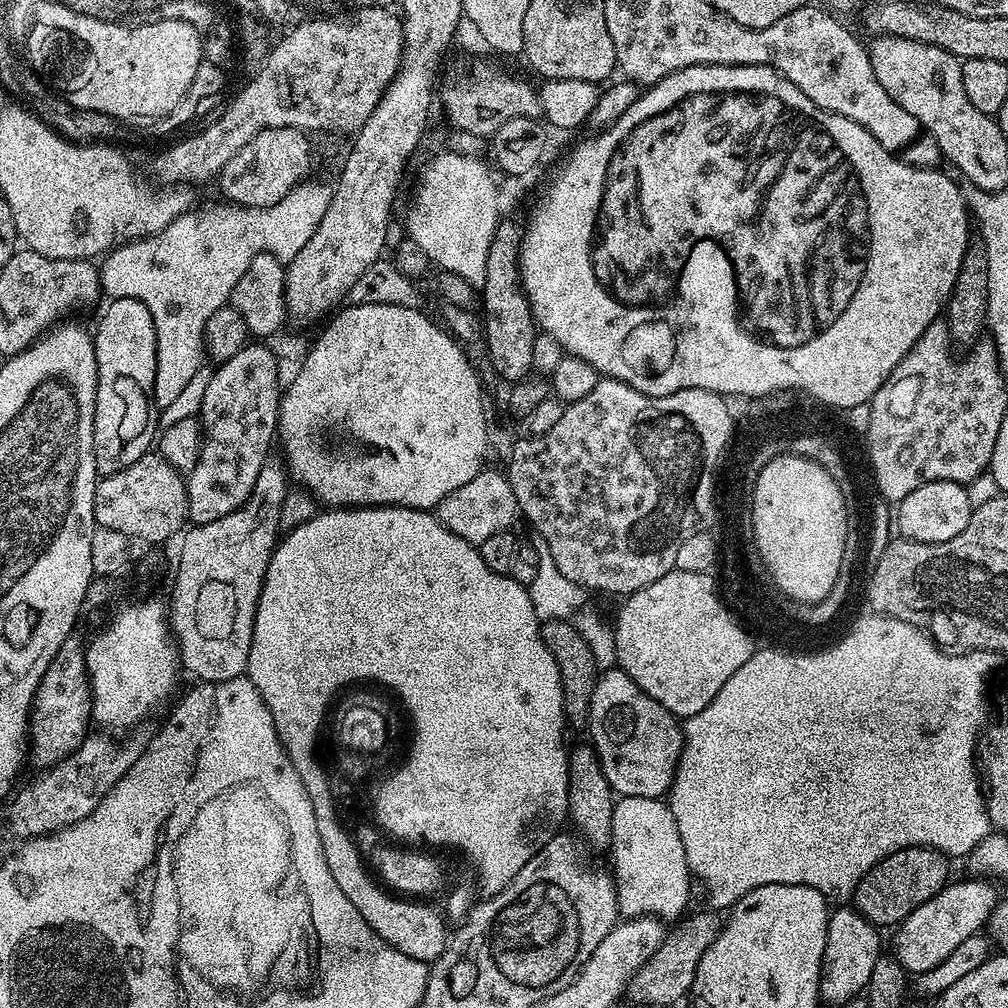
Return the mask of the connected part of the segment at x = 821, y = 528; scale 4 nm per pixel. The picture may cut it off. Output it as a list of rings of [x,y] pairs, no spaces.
[[[780,460],[772,468],[762,470],[760,475],[760,492],[756,492],[756,532],[760,532],[760,549],[763,561],[776,575],[779,588],[790,594],[798,603],[817,601],[825,597],[834,586],[839,570],[846,560],[844,539],[844,504],[840,504],[843,494],[836,492],[836,484],[812,468],[804,460]]]

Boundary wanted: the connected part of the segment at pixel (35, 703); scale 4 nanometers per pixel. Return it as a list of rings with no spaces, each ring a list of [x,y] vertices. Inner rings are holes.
[[[71,642],[61,644],[55,655],[47,661],[47,664],[48,669],[45,670],[44,677],[39,677],[36,695],[32,697],[32,711],[28,713],[30,756],[31,759],[32,756],[36,759],[36,764],[40,770],[51,768],[75,751],[89,735],[88,724],[90,725],[92,720],[92,686],[88,682],[88,670],[84,667],[84,652],[81,645],[79,648],[78,645],[71,644]]]

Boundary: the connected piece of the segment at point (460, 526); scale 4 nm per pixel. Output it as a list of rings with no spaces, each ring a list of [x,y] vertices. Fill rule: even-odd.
[[[481,470],[477,476],[470,478],[470,482],[466,482],[466,486],[450,490],[450,494],[446,494],[446,498],[442,498],[442,502],[434,509],[434,515],[443,528],[477,546],[486,542],[490,534],[509,531],[513,527],[512,519],[518,516],[514,490],[507,475],[503,471],[488,471]]]

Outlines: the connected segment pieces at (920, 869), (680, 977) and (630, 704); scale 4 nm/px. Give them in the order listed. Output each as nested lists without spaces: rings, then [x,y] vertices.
[[[903,848],[878,862],[858,882],[854,893],[856,911],[874,925],[899,926],[922,902],[930,902],[949,883],[949,857],[934,848]]]
[[[693,911],[683,923],[676,926],[681,926],[681,928],[676,928],[673,932],[671,929],[665,935],[664,941],[657,946],[652,957],[631,976],[628,980],[626,996],[629,996],[634,1003],[676,1004],[680,999],[683,1001],[691,993],[692,983],[698,970],[698,962],[702,958],[702,954],[706,954],[706,950],[714,942],[714,938],[720,933],[722,927],[721,917],[719,920],[716,917],[719,915],[715,911],[707,911],[696,913]]]
[[[605,667],[595,677],[591,685],[587,728],[613,793],[660,798],[671,789],[672,775],[676,773],[676,762],[683,748],[681,727],[677,717],[642,691],[623,668]]]

